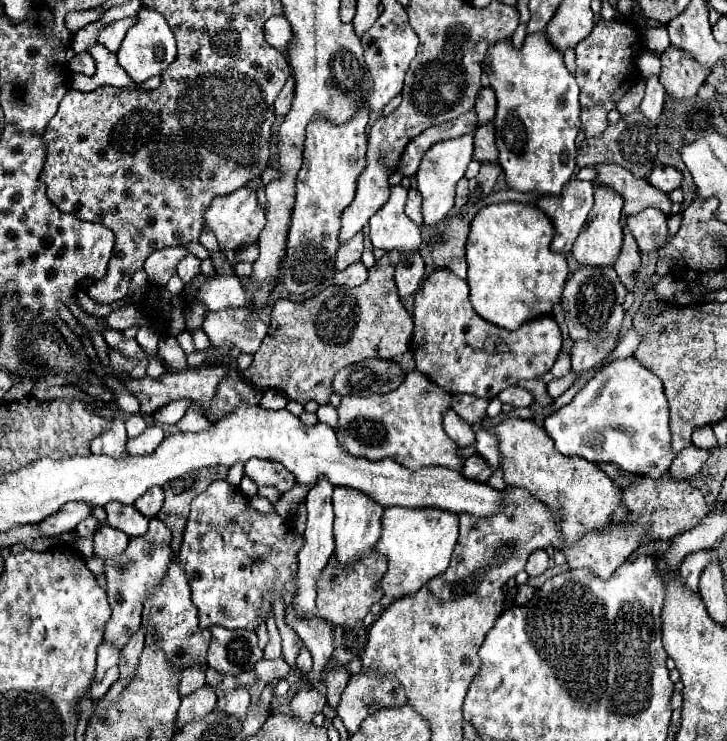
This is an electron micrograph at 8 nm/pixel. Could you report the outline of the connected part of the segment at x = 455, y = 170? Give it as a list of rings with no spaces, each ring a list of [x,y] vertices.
[[[463,134],[463,138],[447,138],[447,142],[435,142],[435,146],[431,146],[431,150],[425,152],[415,178],[419,184],[417,188],[423,196],[423,218],[427,226],[447,218],[455,202],[455,184],[459,182],[459,178],[465,176],[467,164],[471,160],[473,160],[473,134]]]

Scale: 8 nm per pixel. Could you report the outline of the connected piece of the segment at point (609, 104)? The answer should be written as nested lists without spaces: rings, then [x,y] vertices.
[[[625,18],[599,20],[591,34],[575,46],[577,54],[577,84],[581,88],[581,130],[587,138],[599,136],[607,126],[607,114],[617,106],[617,102],[637,82],[635,60],[639,48],[643,46],[643,36]]]

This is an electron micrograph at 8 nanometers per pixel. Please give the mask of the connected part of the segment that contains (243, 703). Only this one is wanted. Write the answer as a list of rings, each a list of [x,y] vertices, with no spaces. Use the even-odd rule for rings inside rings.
[[[239,686],[231,692],[227,692],[221,702],[223,702],[223,708],[221,708],[223,712],[229,712],[229,714],[237,716],[239,720],[245,720],[247,710],[249,710],[249,692],[247,692],[247,688]]]

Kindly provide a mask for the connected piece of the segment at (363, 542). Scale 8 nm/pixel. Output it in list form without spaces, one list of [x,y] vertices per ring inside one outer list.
[[[335,488],[333,490],[333,506],[335,506],[335,560],[337,564],[353,564],[357,562],[363,554],[367,554],[369,550],[373,550],[375,542],[381,536],[381,514],[383,514],[383,506],[373,502],[371,498],[363,496],[359,490],[353,488]]]

